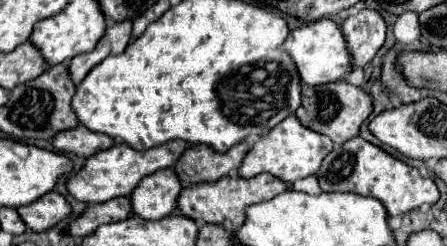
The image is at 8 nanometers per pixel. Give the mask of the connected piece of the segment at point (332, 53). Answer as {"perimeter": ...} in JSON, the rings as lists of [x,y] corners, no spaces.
{"perimeter":[[[320,19],[290,31],[286,41],[282,43],[282,49],[292,57],[296,71],[306,85],[326,85],[342,79],[350,71],[350,53],[344,35],[332,19]]]}

